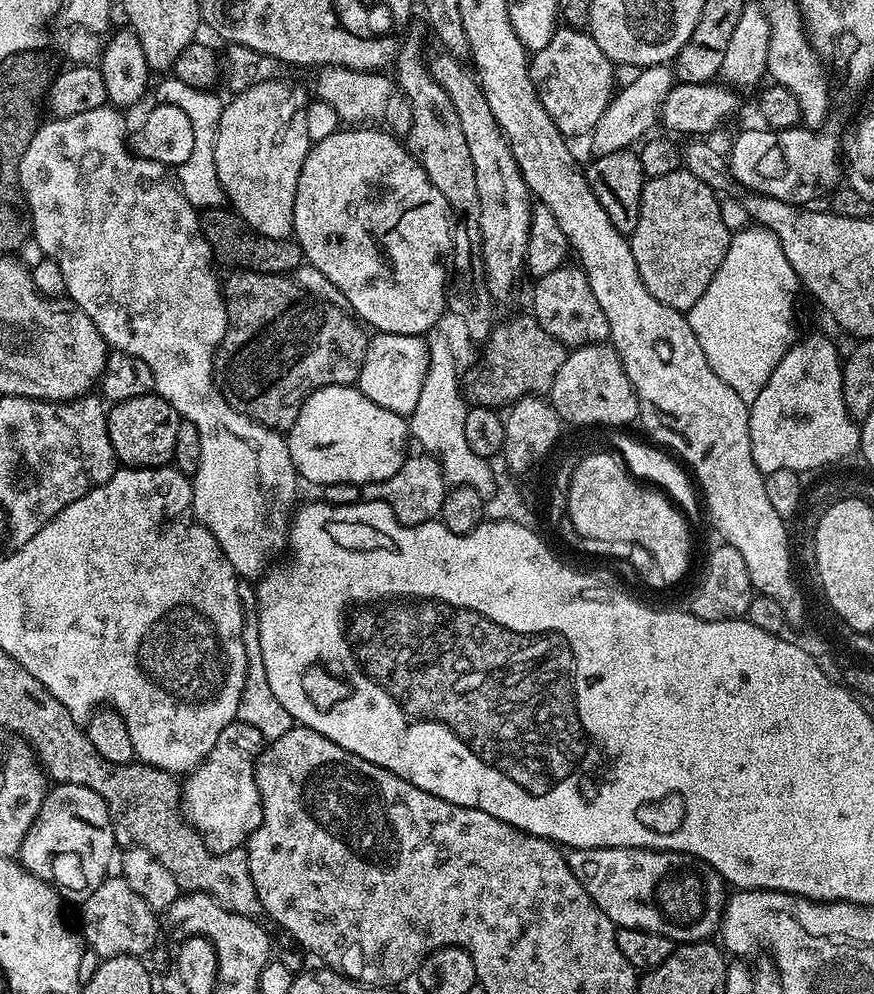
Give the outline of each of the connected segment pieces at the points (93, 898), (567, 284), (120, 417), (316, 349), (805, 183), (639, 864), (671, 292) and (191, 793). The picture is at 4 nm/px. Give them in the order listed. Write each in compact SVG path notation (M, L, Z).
M119 874L109 875L90 894L90 898L83 901L84 932L82 940L97 952L97 957L109 956L139 956L143 957L156 944L156 928L158 932L158 916L149 904L142 902L134 890Z
M565 263L562 268L550 270L550 274L539 277L535 281L536 289L532 292L531 315L535 316L537 322L554 338L558 338L566 346L579 346L582 344L599 344L609 339L608 319L602 314L602 306L598 306L598 298L594 298L594 290L590 290L588 275L584 269L575 263Z
M155 394L115 401L108 408L108 433L117 461L126 468L162 468L171 465L181 419L170 402Z
M245 268L229 273L222 280L228 325L222 342L216 345L212 374L220 395L227 404L234 406L234 410L265 424L267 428L287 430L294 426L304 400L311 392L331 384L352 386L359 381L370 336L347 311L312 296L284 274L271 276Z
M795 126L793 128L782 129L780 131L761 130L762 132L744 132L736 141L732 144L732 153L728 156L728 164L726 163L727 171L730 176L733 176L738 183L741 184L741 189L744 190L756 190L761 192L763 196L773 196L779 200L784 200L788 204L794 204L797 206L807 205L808 200L812 200L816 196L816 184L828 184L836 176L836 136L832 132L816 132L820 130L813 130L808 126Z
M573 848L567 853L567 858L574 878L582 882L586 894L590 894L590 898L612 919L613 924L621 928L645 928L647 932L662 934L673 942L694 944L697 940L708 940L711 932L713 935L720 927L720 918L724 915L726 899L725 881L720 879L720 875L711 866L697 860L694 856L689 856L687 852L657 852L655 848Z
M686 170L655 175L642 190L638 222L630 233L634 262L646 290L658 302L682 313L702 298L718 266L722 266L722 258L726 258L730 233L726 222L722 222L716 195L702 178L694 178Z
M234 722L222 730L214 750L210 750L208 757L183 781L183 814L212 852L229 852L247 845L262 822L264 811L256 785L256 755L265 744L264 736L254 730L254 726Z

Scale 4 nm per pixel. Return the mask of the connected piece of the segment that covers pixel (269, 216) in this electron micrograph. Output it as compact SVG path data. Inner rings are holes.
M284 78L263 80L245 92L237 92L225 103L214 142L214 166L220 188L236 213L261 236L286 240L293 235L294 198L298 178L308 157L313 141L307 136L306 118L302 114L308 107L310 92L300 84L287 84Z

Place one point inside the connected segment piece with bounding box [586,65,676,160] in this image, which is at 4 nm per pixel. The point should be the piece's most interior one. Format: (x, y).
(635, 108)

